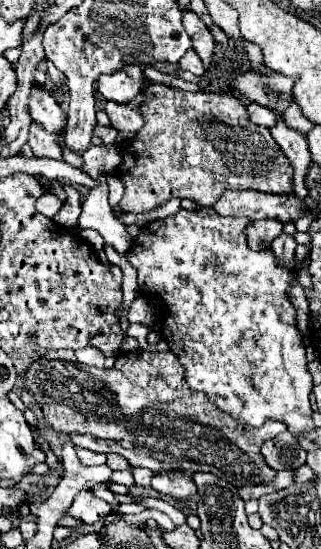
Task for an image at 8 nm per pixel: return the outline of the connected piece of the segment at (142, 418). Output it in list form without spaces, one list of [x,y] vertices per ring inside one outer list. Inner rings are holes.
[[[47,351],[43,357],[33,361],[23,377],[23,387],[37,401],[43,411],[45,421],[59,433],[89,433],[113,441],[129,441],[145,455],[151,455],[157,461],[169,463],[187,471],[189,475],[197,471],[215,473],[219,479],[235,483],[237,487],[261,485],[273,481],[277,471],[267,467],[261,455],[261,445],[265,439],[271,439],[285,431],[287,427],[281,421],[265,421],[261,427],[249,427],[235,421],[231,415],[213,405],[205,393],[195,393],[185,377],[183,367],[171,351],[133,351],[121,353],[115,359],[113,369],[97,369],[81,365],[73,351]]]

